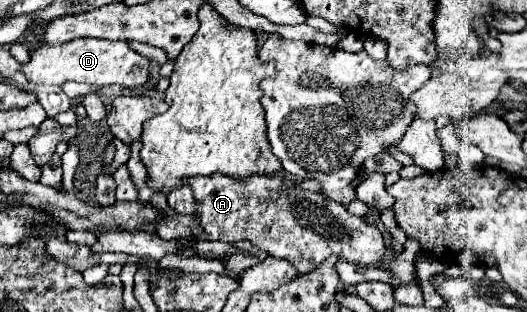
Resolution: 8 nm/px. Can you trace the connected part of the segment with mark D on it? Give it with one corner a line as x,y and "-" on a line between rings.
76,38
58,46
42,44
30,50
30,60
22,64
24,76
32,84
56,84
62,86
64,82
86,82
96,88
120,84
126,88
140,88
148,80
148,60
134,52
126,42
110,42
110,40
96,40
96,38

